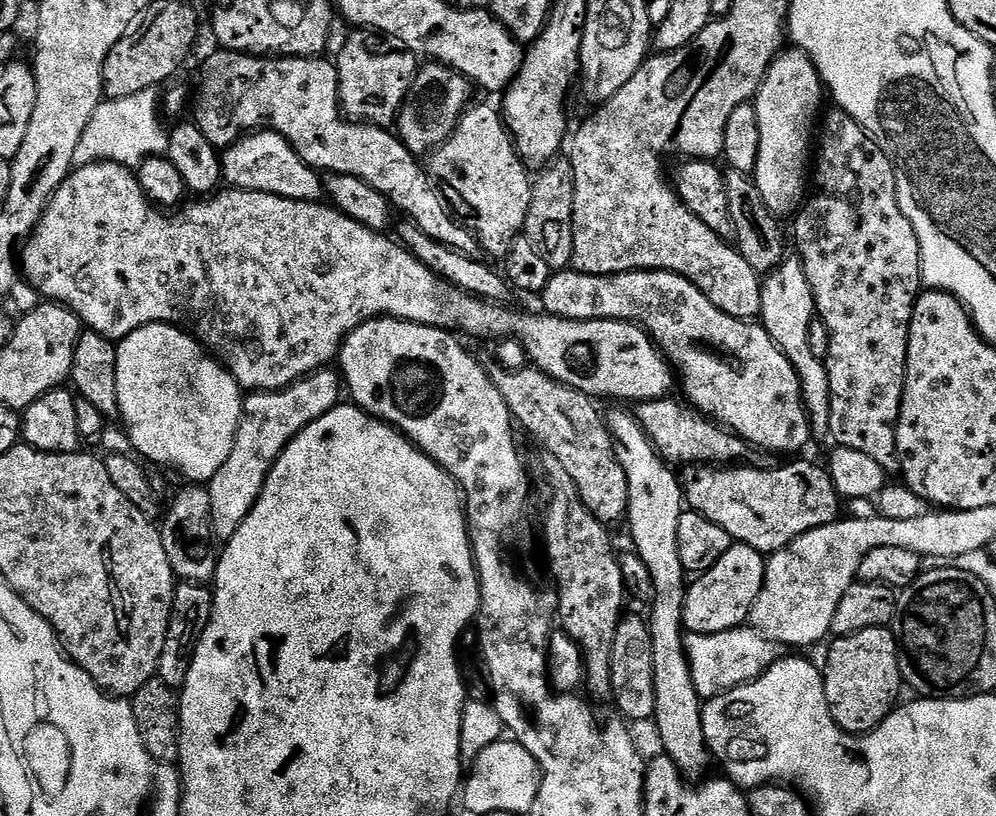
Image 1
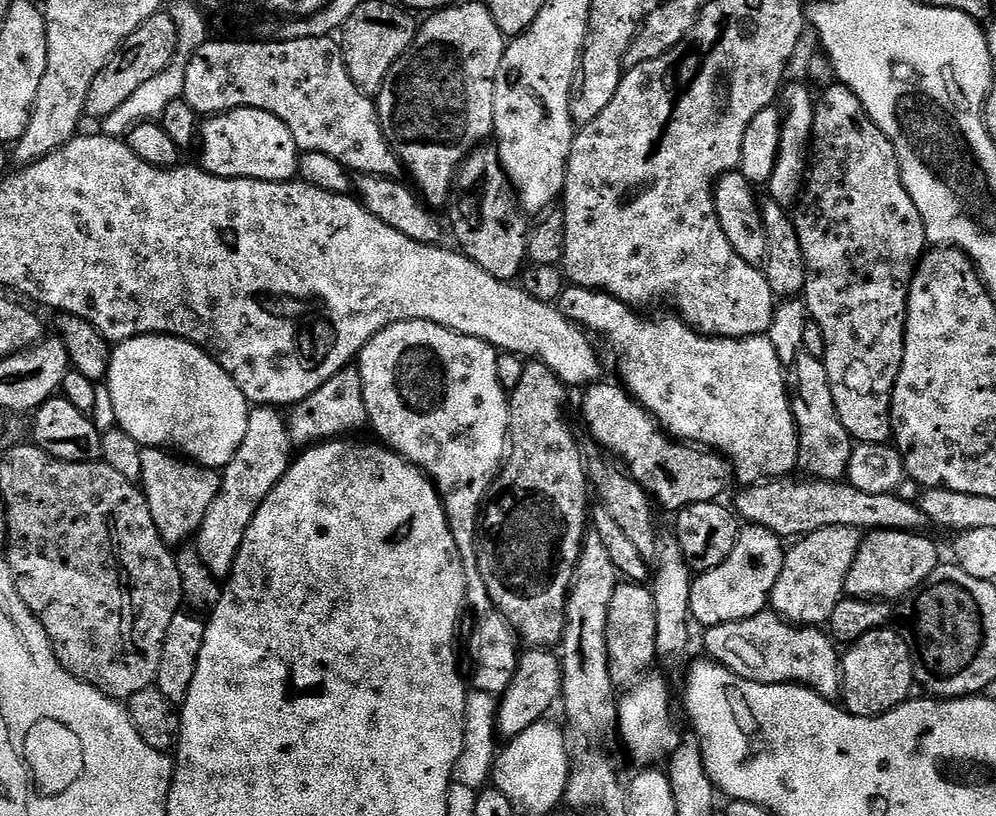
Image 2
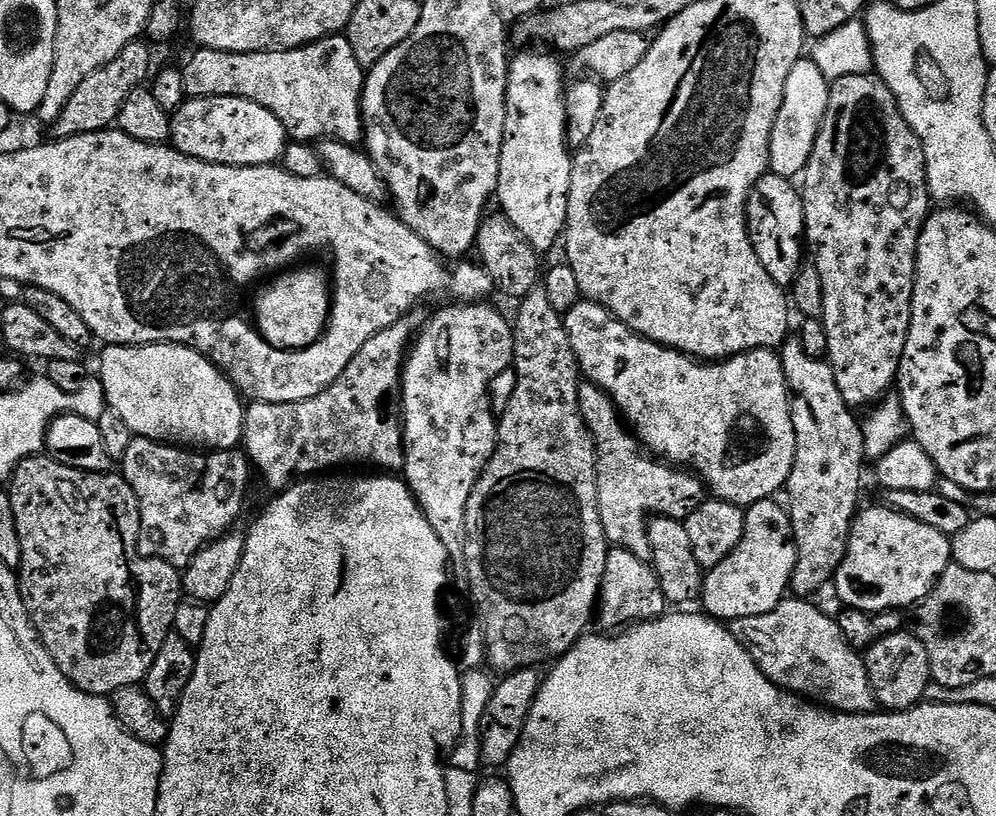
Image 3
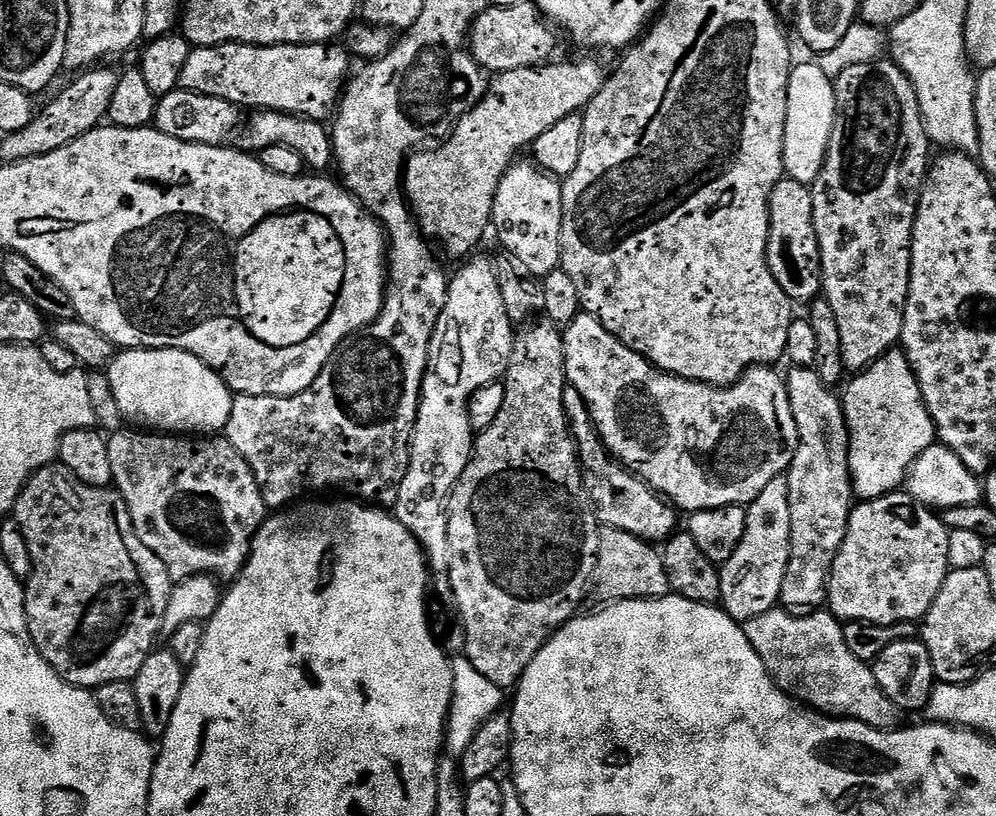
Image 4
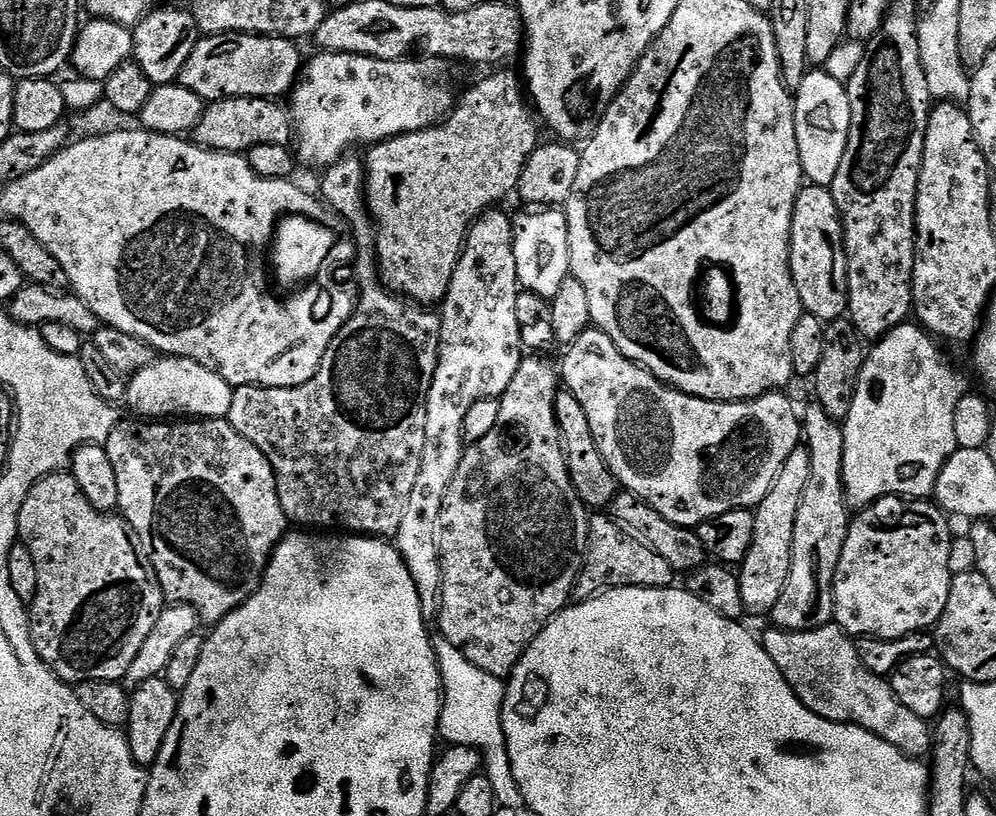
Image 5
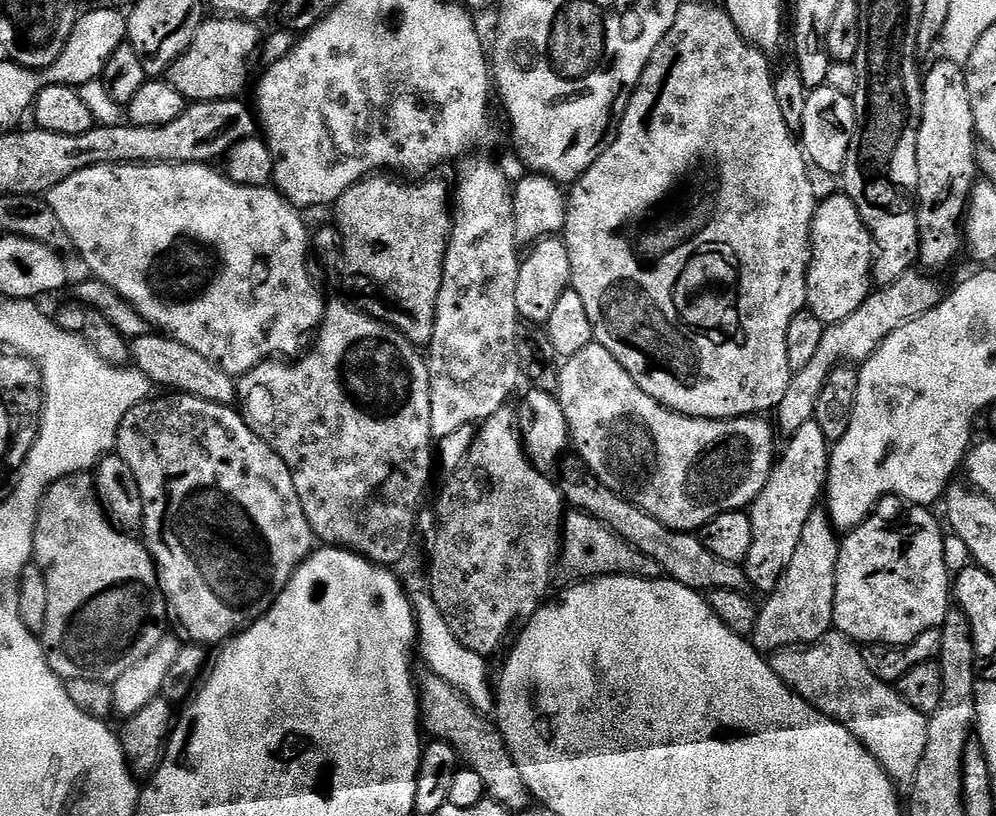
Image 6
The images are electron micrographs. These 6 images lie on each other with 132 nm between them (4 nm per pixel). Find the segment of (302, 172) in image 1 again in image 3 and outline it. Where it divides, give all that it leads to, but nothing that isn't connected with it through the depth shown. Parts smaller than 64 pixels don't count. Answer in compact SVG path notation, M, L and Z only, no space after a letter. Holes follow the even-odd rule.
M194 96L184 104L172 117L171 147L178 149L190 158L198 158L202 162L221 164L222 166L269 166L275 165L284 155L284 147L290 143L288 131L258 102L250 102L250 98L234 98L233 96Z

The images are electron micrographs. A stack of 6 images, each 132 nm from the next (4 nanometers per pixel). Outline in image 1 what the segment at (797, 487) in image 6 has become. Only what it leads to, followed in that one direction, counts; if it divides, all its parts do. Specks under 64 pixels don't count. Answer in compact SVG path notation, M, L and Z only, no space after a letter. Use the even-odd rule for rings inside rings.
M733 543L730 550L726 550L726 554L722 554L722 558L718 558L718 562L714 562L714 566L709 572L701 572L695 577L696 580L687 585L684 594L684 609L682 610L682 618L684 619L684 627L691 634L718 634L725 632L731 628L739 628L748 620L748 609L751 608L754 598L758 596L764 581L764 565L766 563L765 553L754 550L745 544Z

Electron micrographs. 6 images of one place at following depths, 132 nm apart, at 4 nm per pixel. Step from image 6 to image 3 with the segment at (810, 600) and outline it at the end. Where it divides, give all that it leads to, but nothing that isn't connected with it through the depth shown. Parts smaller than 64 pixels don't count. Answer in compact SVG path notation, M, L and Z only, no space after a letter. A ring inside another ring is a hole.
M798 338L784 341L778 355L784 367L784 377L788 383L792 421L796 435L794 466L786 485L788 517L792 520L792 537L796 540L796 565L792 571L790 592L796 598L812 598L815 592L833 583L838 566L848 549L848 539L852 522L856 518L860 500L860 479L864 476L864 430L861 421L856 421L857 413L849 408L834 382L834 370L827 360L815 360L806 354Z

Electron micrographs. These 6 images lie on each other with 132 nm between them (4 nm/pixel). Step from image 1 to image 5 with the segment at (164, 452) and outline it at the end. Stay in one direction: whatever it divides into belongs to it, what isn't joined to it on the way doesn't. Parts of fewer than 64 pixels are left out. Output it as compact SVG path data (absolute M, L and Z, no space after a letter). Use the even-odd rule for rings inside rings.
M164 356L130 377L126 404L140 418L219 420L227 417L233 391L232 385L214 370L181 356Z

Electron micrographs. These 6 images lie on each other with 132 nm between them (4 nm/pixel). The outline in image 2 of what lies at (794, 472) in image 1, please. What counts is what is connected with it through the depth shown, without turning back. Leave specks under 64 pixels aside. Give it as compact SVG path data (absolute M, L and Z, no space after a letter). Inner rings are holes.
M777 478L745 487L734 503L739 519L762 526L781 538L809 536L823 528L914 532L929 527L930 522L919 503L896 492L866 494L866 490L858 490L854 485L838 480L792 479L796 478Z

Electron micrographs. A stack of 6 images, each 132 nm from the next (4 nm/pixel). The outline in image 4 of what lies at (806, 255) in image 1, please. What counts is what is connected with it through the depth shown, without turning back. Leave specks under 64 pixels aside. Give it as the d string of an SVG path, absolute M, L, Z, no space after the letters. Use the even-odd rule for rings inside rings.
M881 58L866 65L850 66L834 80L836 86L836 125L830 138L826 162L822 174L810 185L812 189L812 211L816 213L816 233L820 239L820 258L824 265L823 299L828 301L830 310L838 318L838 332L842 334L842 360L849 373L859 374L870 367L878 358L893 351L900 344L900 335L904 329L904 311L910 294L910 274L912 273L912 235L916 225L916 211L920 208L920 198L928 178L930 167L930 141L928 131L918 106L918 94L910 78L891 58Z

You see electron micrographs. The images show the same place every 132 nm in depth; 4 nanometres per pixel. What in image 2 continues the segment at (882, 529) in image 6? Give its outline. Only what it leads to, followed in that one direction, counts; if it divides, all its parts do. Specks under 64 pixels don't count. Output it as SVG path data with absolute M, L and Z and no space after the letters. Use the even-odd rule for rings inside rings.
M872 530L867 533L861 539L860 549L858 550L858 554L854 558L854 562L850 566L850 574L846 578L846 582L844 583L845 593L849 597L855 598L857 600L887 600L889 602L900 602L905 598L913 595L917 588L921 588L926 581L930 578L930 574L934 574L934 570L940 567L942 563L942 557L940 557L940 552L936 549L936 544L931 540L930 537L924 536L928 534L921 534L919 531L914 532L899 532L898 530Z

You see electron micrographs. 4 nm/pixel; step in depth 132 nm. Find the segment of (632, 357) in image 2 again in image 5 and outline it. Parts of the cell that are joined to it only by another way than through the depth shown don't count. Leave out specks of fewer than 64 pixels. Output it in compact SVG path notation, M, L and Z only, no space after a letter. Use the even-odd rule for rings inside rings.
M595 326L589 327L587 332L580 335L572 344L567 345L565 352L568 353L564 356L564 372L562 368L563 387L572 392L574 398L578 398L578 402L582 402L582 410L586 410L586 419L590 422L590 434L594 434L598 450L602 454L606 466L614 474L617 485L623 491L632 492L638 498L642 498L651 508L658 510L658 514L662 514L662 518L666 518L666 522L674 522L679 528L694 530L702 522L706 522L710 518L718 518L718 514L726 514L735 508L755 509L756 505L762 502L762 498L766 498L770 486L774 486L786 458L790 458L790 454L795 448L801 447L802 420L798 415L798 408L796 412L791 398L784 396L788 394L783 391L767 392L766 395L759 396L756 400L729 400L727 402L703 400L697 396L679 392L677 388L662 383L657 376L651 376L640 364L635 364L633 360L627 360L618 350L618 346L614 346L612 339Z

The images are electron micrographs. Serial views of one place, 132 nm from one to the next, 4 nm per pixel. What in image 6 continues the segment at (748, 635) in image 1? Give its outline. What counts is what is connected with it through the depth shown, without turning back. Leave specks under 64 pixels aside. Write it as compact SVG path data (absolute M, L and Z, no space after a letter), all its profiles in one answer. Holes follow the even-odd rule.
M835 630L828 633L827 636L822 637L817 644L811 646L792 646L784 650L776 650L771 653L770 663L772 669L784 679L785 684L788 685L792 691L797 692L807 704L819 710L822 715L829 716L834 722L838 722L842 726L846 726L846 730L850 730L850 734L854 734L854 738L858 738L858 742L862 742L862 746L866 746L868 753L873 756L877 762L886 770L886 774L897 785L908 786L911 785L912 779L918 774L918 764L922 762L922 756L926 754L926 740L928 734L928 717L923 716L918 710L914 710L914 706L910 706L910 702L906 702L900 697L899 691L893 685L882 682L878 678L874 678L874 673L870 671L870 666L866 666L866 658L863 651L848 637Z

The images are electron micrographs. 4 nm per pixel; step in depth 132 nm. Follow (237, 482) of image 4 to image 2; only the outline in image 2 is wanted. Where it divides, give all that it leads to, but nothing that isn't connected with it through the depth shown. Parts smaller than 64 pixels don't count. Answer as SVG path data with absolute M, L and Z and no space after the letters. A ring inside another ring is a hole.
M144 448L142 474L138 481L150 506L150 518L154 518L158 534L169 546L183 545L199 532L202 518L206 518L206 510L210 510L210 502L218 498L221 478L215 468L203 468L198 463L175 458L180 459L162 448Z

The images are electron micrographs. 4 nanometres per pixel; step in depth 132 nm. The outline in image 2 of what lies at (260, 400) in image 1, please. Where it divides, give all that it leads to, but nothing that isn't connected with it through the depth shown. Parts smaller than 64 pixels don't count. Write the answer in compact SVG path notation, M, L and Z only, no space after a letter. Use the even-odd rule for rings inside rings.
M276 406L253 407L248 413L246 438L242 438L242 446L238 446L238 454L234 454L234 458L230 458L230 462L223 468L218 498L210 502L210 510L206 510L206 518L202 518L202 526L194 537L196 552L212 576L226 578L231 574L234 562L238 558L238 550L242 546L242 538L246 538L246 530L250 530L250 522L254 522L254 514L258 514L258 506L266 502L270 490L274 490L274 486L286 474L293 452L294 445L292 439L288 437L285 413Z

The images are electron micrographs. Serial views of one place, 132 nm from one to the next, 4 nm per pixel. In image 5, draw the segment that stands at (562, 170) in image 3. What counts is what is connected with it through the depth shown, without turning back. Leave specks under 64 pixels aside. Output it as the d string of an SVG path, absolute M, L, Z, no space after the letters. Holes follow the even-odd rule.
M524 210L521 216L512 216L512 245L514 246L514 266L516 267L516 283L525 293L533 297L551 301L562 282L571 273L570 266L570 234L568 233L568 218L560 210Z

